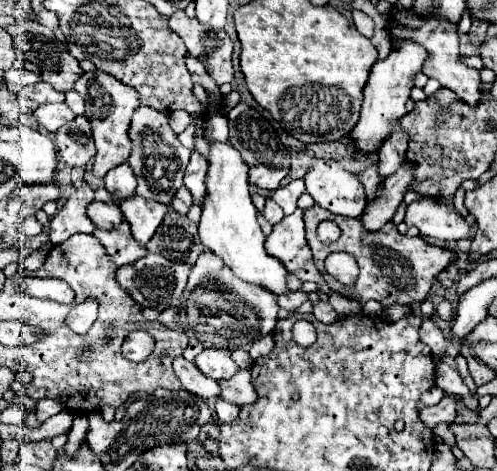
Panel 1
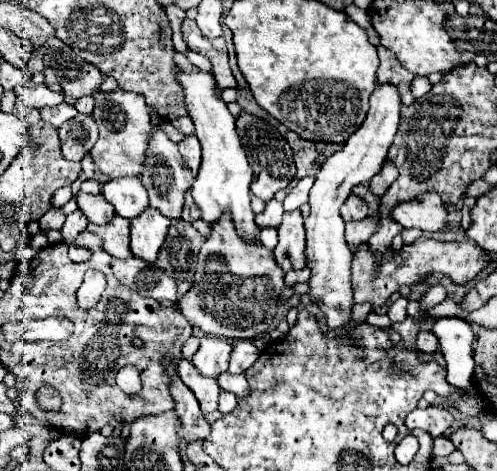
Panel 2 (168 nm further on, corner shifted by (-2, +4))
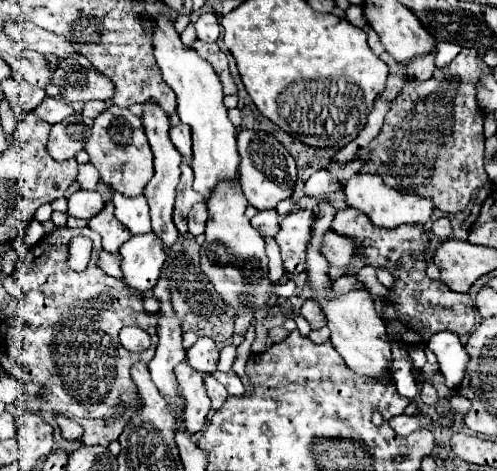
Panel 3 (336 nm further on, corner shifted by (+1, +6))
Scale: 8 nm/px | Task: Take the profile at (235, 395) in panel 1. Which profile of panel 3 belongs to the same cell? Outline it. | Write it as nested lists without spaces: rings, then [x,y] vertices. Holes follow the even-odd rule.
[[[215,371],[213,377],[229,391],[229,395],[243,395],[245,393],[245,385],[243,385],[243,381],[237,373],[233,373],[233,371],[229,371],[229,373]]]

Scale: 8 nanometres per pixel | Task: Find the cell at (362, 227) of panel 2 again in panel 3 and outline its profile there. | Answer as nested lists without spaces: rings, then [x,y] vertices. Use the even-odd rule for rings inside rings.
[[[329,233],[325,239],[325,255],[333,261],[333,267],[347,267],[355,255],[355,243],[341,233]]]

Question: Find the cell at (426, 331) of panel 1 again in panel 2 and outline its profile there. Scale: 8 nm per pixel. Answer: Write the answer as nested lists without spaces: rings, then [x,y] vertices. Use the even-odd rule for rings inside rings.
[[[420,331],[416,345],[418,345],[418,349],[420,349],[422,353],[436,353],[436,351],[438,351],[438,339],[436,339],[436,335],[430,333],[430,331]]]

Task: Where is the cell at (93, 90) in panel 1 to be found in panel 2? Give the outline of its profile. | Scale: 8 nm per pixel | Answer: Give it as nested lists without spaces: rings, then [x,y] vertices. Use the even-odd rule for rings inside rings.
[[[118,89],[114,93],[98,91],[94,93],[94,99],[96,109],[92,117],[100,129],[100,137],[90,151],[94,165],[108,177],[140,177],[140,171],[144,171],[148,139],[152,135],[152,123],[144,97]]]

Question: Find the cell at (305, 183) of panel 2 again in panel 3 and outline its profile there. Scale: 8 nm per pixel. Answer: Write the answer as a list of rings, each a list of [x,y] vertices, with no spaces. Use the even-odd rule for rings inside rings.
[[[323,169],[317,171],[317,173],[313,173],[309,177],[309,183],[305,183],[305,187],[303,187],[303,191],[305,191],[307,197],[317,197],[321,193],[333,193],[337,189],[339,189],[339,185],[333,185],[329,181],[329,175],[323,173]]]

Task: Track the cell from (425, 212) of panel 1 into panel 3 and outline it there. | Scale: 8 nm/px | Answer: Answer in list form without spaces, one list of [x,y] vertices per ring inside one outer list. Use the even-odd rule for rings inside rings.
[[[371,173],[357,175],[357,177],[353,177],[353,181],[347,181],[345,183],[345,201],[349,203],[349,207],[355,207],[355,209],[363,211],[371,219],[373,225],[387,227],[387,229],[393,229],[393,227],[403,225],[403,223],[423,225],[433,215],[433,201],[431,199],[417,197],[417,195],[403,195],[397,189],[387,187],[381,181],[379,175],[371,175]]]

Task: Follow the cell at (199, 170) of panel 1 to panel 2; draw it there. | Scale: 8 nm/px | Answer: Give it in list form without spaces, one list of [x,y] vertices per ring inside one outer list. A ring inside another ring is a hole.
[[[188,135],[188,137],[184,137],[180,143],[178,143],[178,147],[180,147],[180,153],[182,153],[182,157],[186,159],[186,163],[190,165],[190,169],[196,173],[198,169],[200,169],[200,141],[194,137],[194,135]]]

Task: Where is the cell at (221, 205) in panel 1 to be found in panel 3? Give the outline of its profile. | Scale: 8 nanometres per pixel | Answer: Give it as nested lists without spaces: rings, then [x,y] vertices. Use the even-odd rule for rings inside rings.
[[[159,17],[155,21],[155,59],[161,67],[163,79],[177,95],[177,115],[181,123],[187,123],[193,131],[193,161],[191,167],[195,171],[193,189],[201,193],[205,199],[211,197],[213,189],[221,181],[239,181],[239,163],[241,157],[237,153],[237,135],[235,127],[227,117],[227,107],[223,105],[223,89],[213,67],[201,59],[191,47],[183,45],[173,23],[167,17]]]

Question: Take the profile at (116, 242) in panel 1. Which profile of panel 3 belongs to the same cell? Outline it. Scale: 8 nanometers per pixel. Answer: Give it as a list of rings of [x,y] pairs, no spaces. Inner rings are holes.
[[[105,205],[101,213],[97,213],[93,219],[89,219],[89,229],[97,231],[103,237],[103,249],[109,253],[117,253],[119,247],[131,237],[129,229],[121,225],[113,217],[113,205]]]

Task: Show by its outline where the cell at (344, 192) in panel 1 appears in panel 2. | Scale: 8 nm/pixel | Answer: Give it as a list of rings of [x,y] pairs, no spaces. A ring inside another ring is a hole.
[[[350,195],[346,201],[344,201],[344,209],[340,211],[342,219],[348,223],[348,221],[360,221],[366,217],[366,203],[356,197],[356,195]]]

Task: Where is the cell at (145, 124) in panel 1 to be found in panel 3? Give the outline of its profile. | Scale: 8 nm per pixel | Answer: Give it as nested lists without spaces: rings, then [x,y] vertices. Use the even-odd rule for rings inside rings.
[[[181,163],[181,181],[177,185],[177,197],[175,197],[175,209],[173,209],[173,223],[179,233],[187,233],[185,217],[195,203],[203,201],[203,197],[197,191],[193,191],[191,183],[193,183],[193,169],[191,165]]]

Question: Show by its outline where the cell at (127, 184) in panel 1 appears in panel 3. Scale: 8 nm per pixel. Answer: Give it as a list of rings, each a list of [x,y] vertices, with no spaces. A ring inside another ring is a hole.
[[[113,193],[111,203],[115,205],[115,217],[131,231],[131,233],[147,233],[149,225],[149,205],[145,195],[127,197],[123,193]]]

